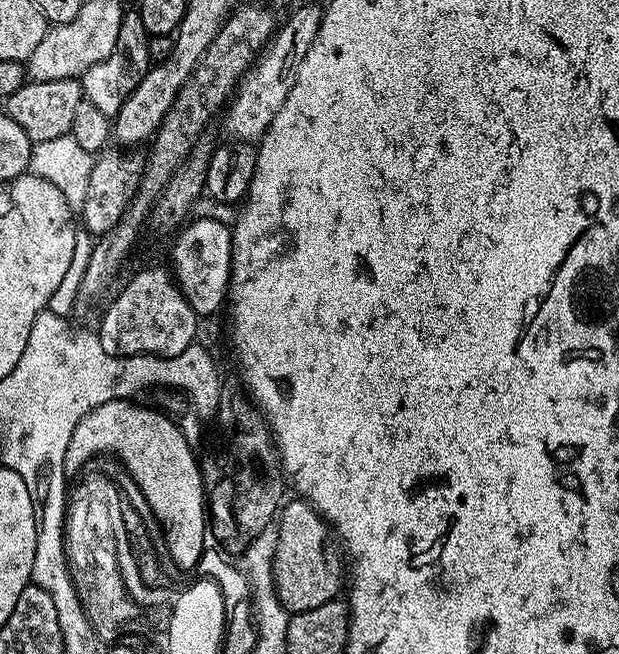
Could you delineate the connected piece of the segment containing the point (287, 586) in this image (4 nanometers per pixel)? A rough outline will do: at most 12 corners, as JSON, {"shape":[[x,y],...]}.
{"shape":[[307,500],[278,513],[276,597],[292,614],[337,599],[328,521]]}

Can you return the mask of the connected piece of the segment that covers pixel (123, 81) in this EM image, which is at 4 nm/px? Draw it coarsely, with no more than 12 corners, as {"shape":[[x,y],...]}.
{"shape":[[125,11],[118,42],[79,77],[110,118],[148,73],[148,31]]}

